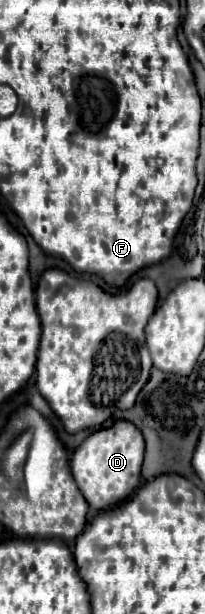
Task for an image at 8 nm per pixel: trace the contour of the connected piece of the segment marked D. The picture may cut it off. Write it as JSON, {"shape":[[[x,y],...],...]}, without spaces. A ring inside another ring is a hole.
{"shape":[[[116,421],[108,429],[92,433],[72,455],[72,475],[92,509],[108,509],[128,499],[140,483],[144,437],[130,421]]]}

